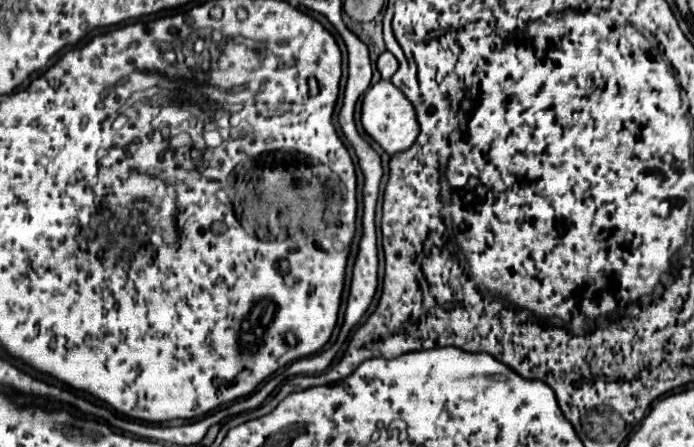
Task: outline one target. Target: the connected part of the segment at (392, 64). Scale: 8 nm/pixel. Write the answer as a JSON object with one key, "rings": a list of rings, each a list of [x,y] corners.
{"rings":[[[384,51],[384,53],[378,57],[376,67],[378,67],[382,79],[390,79],[390,77],[396,73],[396,69],[398,69],[398,61],[396,61],[396,57],[394,57],[390,51]]]}

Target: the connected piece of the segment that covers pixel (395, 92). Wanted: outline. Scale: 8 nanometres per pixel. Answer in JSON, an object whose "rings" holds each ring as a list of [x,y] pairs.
{"rings":[[[378,81],[376,85],[372,85],[366,95],[364,95],[364,101],[362,101],[362,127],[364,131],[388,153],[388,155],[394,155],[394,153],[400,153],[400,151],[406,151],[414,141],[416,141],[416,135],[420,133],[420,127],[416,123],[416,113],[414,113],[414,107],[412,103],[404,97],[404,93],[396,87],[392,87],[390,81]]]}

